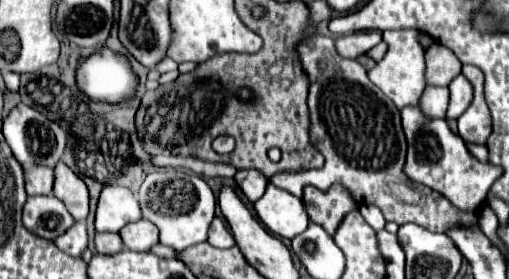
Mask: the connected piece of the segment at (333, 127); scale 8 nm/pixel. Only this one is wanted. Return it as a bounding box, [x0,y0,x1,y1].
[271,32,477,232]

